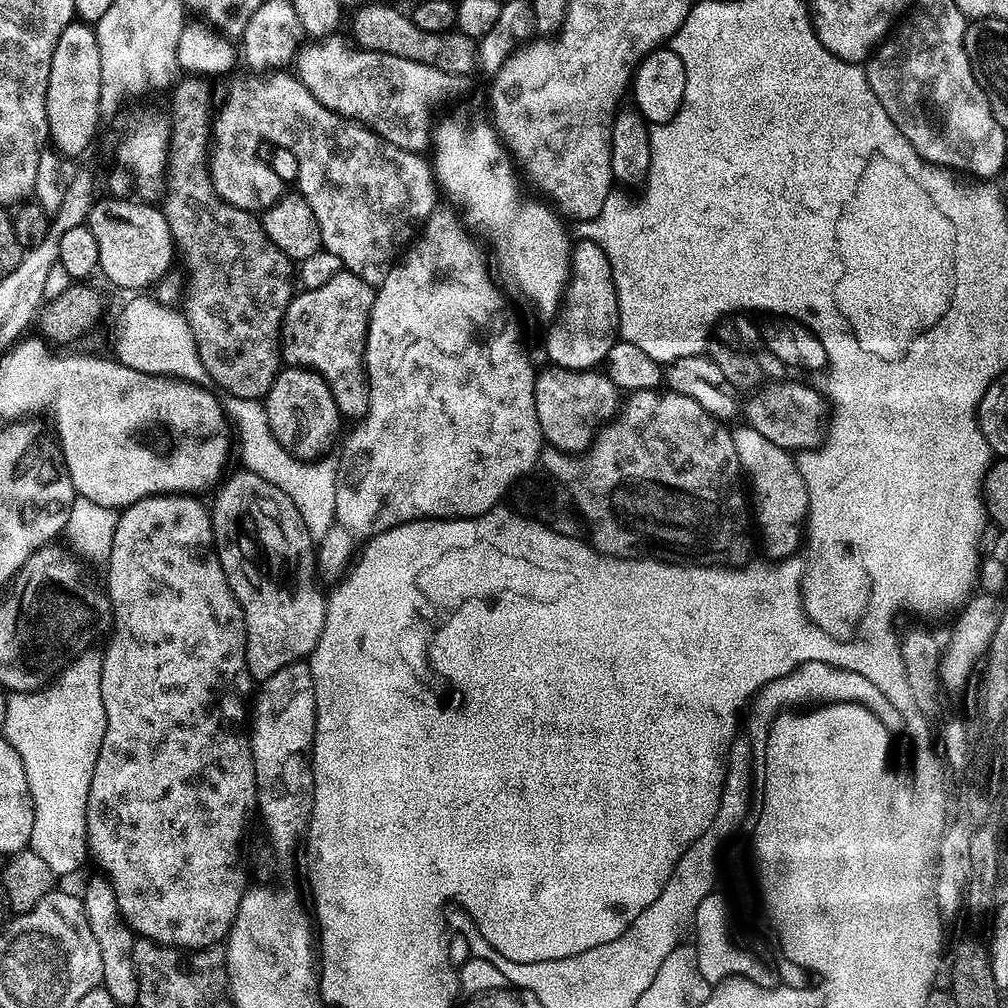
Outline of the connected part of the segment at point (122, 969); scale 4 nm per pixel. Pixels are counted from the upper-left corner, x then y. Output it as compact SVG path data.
M107 879L92 880L82 891L86 918L90 922L90 930L94 933L94 939L98 941L98 951L102 953L102 978L103 987L114 998L117 1006L130 1006L136 1004L138 998L138 978L134 970L134 942L137 937L134 935L128 923L120 916L118 902L114 898L114 892Z

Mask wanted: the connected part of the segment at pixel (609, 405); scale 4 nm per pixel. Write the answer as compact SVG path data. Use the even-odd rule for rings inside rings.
M555 366L540 368L536 373L534 386L534 406L538 410L538 426L542 430L545 441L551 447L563 452L578 453L592 443L593 436L605 422L612 419L618 411L618 389L615 382L600 370L580 371Z

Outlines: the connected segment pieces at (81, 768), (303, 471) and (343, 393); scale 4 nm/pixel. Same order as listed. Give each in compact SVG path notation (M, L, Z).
M96 650L81 654L44 687L36 692L11 693L6 702L6 722L2 725L2 736L10 742L10 746L14 746L14 750L18 750L22 758L26 782L34 802L34 830L30 830L28 848L38 854L38 858L42 858L42 862L46 862L46 866L50 866L58 878L78 871L84 859L87 861L90 856L86 802L90 794L90 778L94 778L94 762L98 762L98 750L106 730L106 710L102 706L103 661L103 655Z
M233 396L227 401L226 410L238 431L238 456L240 452L241 458L244 459L243 467L249 472L258 474L258 478L266 478L270 486L278 486L278 490L282 490L282 494L286 494L286 498L290 498L290 502L298 506L298 514L306 518L331 517L336 502L337 461L332 458L300 460L287 452L282 442L274 438L268 425L268 415L259 400L243 400Z
M347 270L334 274L326 286L305 288L293 295L284 315L282 356L289 365L310 368L328 383L341 417L359 421L368 413L370 386L364 367L368 323L376 288Z

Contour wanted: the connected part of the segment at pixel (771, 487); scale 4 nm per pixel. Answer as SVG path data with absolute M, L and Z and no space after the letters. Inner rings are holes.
M747 422L741 423L741 428L731 429L734 450L740 459L740 466L743 475L746 477L746 484L749 489L756 491L756 496L760 501L754 504L754 524L760 527L758 540L764 543L764 552L769 561L775 562L784 560L788 556L795 556L802 544L802 525L808 519L808 491L806 482L796 465L796 456L791 451L782 446L774 446L770 438L765 438L763 434L758 434Z

